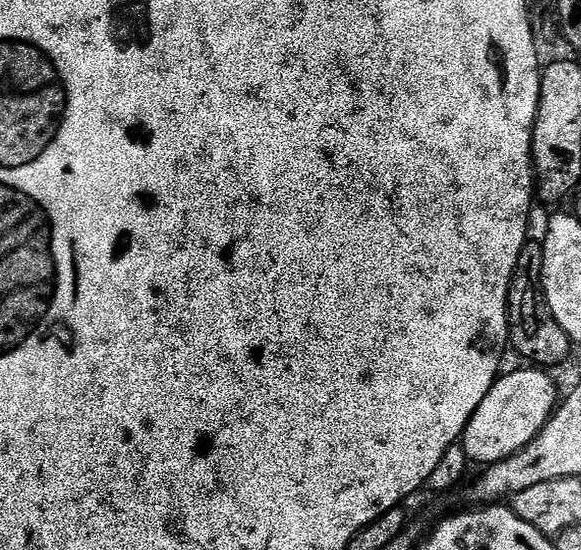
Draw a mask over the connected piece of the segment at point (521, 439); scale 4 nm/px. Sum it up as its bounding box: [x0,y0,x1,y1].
[460,368,560,464]

